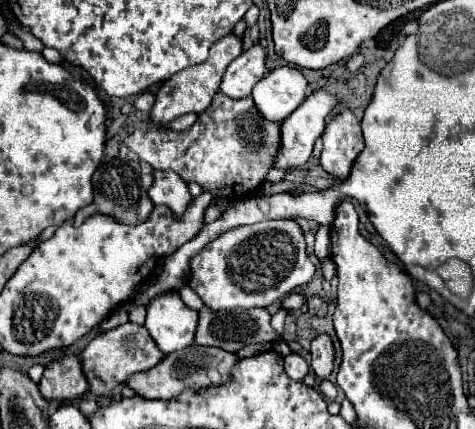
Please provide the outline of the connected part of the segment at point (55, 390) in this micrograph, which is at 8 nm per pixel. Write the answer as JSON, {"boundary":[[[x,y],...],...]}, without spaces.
{"boundary":[[[64,355],[54,359],[44,369],[38,389],[46,401],[54,401],[58,405],[82,397],[88,391],[88,381],[82,373],[80,357]]]}

